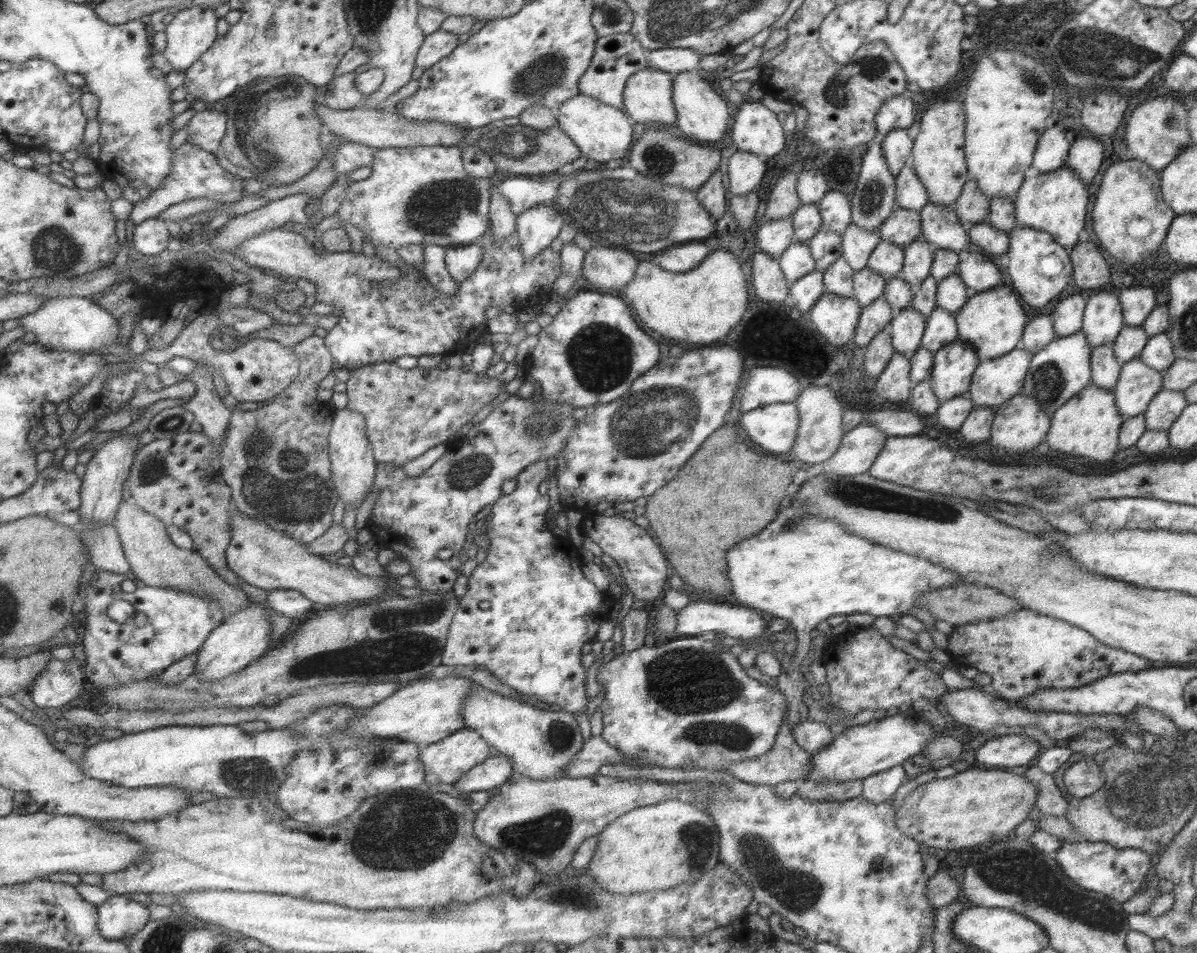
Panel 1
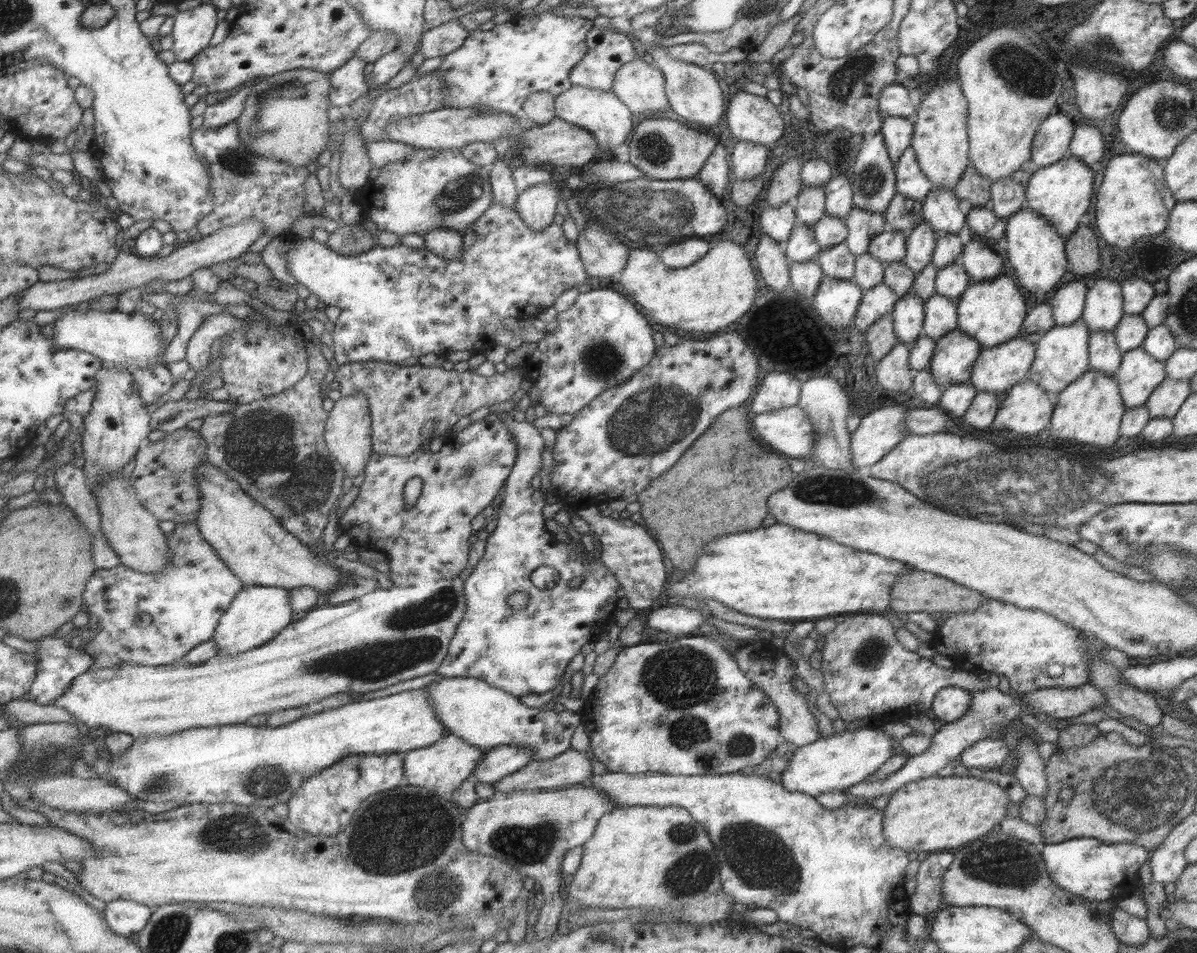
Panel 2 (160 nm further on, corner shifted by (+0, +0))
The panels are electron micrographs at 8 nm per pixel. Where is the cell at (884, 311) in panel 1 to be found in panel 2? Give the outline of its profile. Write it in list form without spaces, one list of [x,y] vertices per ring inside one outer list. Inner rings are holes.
[[[875,284],[871,290],[862,292],[861,302],[854,314],[853,329],[857,332],[867,332],[867,328],[883,314],[891,313],[897,296],[889,286]]]

